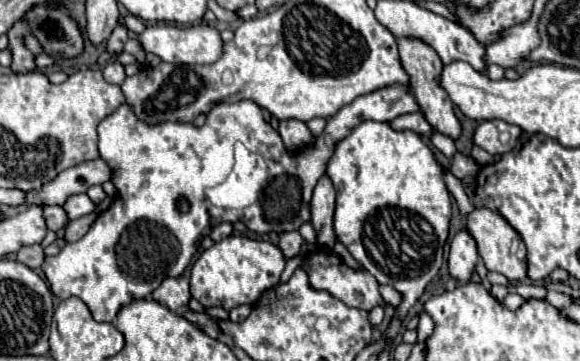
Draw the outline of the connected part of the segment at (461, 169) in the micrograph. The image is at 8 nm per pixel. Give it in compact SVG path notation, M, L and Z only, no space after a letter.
M456 153L450 165L450 171L454 177L466 177L466 175L476 175L480 167L476 163L472 163L472 157L466 157L462 153Z

